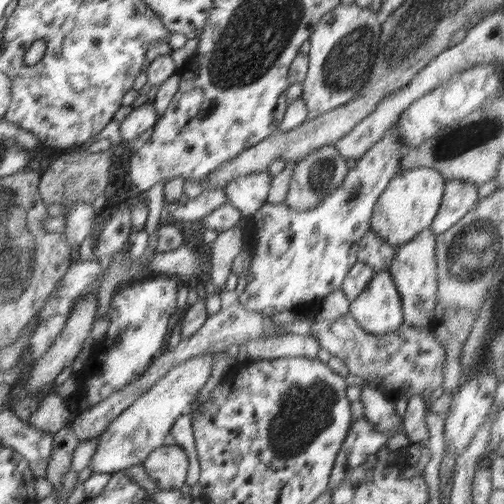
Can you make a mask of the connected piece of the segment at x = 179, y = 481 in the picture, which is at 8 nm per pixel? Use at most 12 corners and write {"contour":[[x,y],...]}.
{"contour":[[162,445],[142,465],[160,491],[187,479],[187,451]]}

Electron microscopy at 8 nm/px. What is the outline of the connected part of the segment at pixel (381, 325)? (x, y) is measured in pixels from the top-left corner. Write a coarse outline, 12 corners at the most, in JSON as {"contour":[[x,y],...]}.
{"contour":[[389,270],[376,272],[349,306],[362,331],[403,323]]}

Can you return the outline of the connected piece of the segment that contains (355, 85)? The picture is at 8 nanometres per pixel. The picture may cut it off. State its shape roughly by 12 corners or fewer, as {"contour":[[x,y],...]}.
{"contour":[[336,6],[309,39],[308,121],[370,80],[382,21]]}

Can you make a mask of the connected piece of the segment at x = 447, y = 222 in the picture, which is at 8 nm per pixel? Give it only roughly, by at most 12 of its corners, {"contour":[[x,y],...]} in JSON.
{"contour":[[445,182],[432,234],[452,228],[479,201],[478,186]]}

